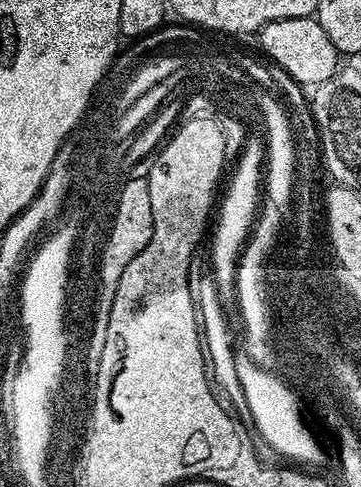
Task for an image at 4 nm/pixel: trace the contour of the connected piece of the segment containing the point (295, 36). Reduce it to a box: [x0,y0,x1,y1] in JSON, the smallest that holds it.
[256,17,340,88]

